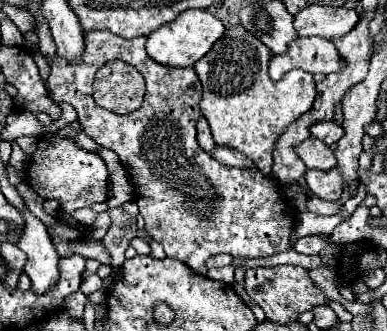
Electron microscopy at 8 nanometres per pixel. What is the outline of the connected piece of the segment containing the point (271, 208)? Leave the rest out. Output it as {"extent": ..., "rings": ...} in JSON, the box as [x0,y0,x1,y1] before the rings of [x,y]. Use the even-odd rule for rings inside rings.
{"extent":[48,30,297,276],"rings":[[[110,30],[84,32],[84,54],[76,62],[66,64],[66,60],[60,60],[60,56],[54,56],[48,64],[50,64],[50,76],[48,76],[50,98],[56,104],[60,102],[72,104],[78,112],[82,130],[100,146],[106,146],[120,156],[122,166],[128,170],[132,178],[136,196],[140,196],[136,202],[138,202],[140,214],[144,216],[146,232],[156,242],[162,244],[168,258],[180,260],[186,266],[190,266],[194,272],[204,276],[206,260],[214,254],[226,252],[226,254],[232,254],[234,258],[264,258],[264,256],[272,256],[292,248],[290,236],[294,232],[297,218],[294,217],[290,204],[282,198],[278,184],[270,180],[266,174],[262,174],[258,168],[254,176],[254,170],[224,166],[198,146],[194,122],[198,120],[198,114],[200,114],[198,102],[202,96],[202,84],[194,68],[178,70],[178,68],[162,66],[146,54],[144,36],[126,40],[112,34]],[[112,60],[122,60],[132,64],[146,80],[144,104],[128,116],[118,116],[114,112],[98,108],[94,102],[94,74],[102,68],[102,64]],[[180,200],[184,200],[186,202],[184,206],[188,206],[188,208],[182,208],[182,212],[178,212],[182,206]]]}

